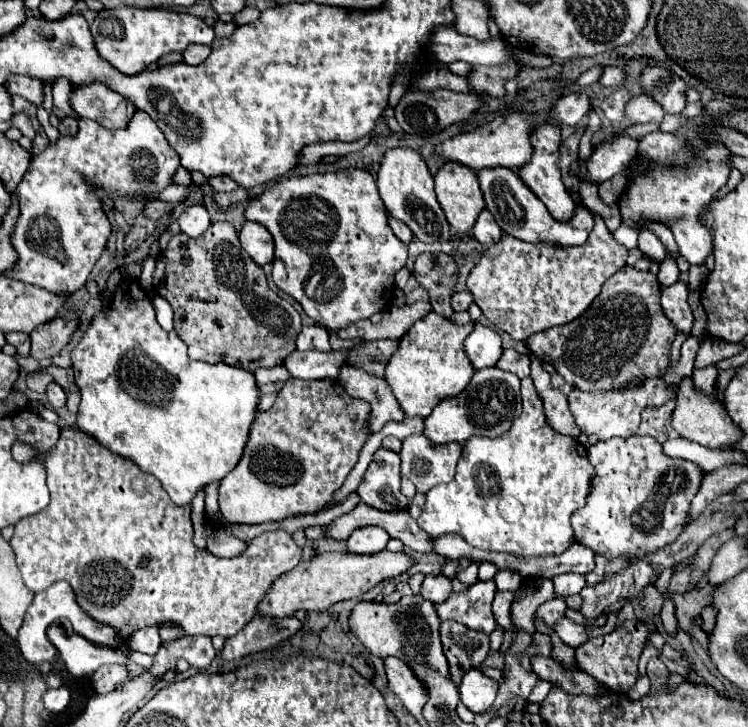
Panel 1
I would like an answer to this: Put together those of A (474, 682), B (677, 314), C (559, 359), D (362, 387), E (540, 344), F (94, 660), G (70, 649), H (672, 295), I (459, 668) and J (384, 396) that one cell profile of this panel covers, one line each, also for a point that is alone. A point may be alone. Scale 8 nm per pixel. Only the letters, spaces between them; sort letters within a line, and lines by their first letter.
A
B H
C E
D J
F G
I

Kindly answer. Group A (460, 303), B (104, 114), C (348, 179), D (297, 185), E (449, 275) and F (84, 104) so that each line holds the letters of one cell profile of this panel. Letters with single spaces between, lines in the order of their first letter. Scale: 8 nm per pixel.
A
B F
C D
E

